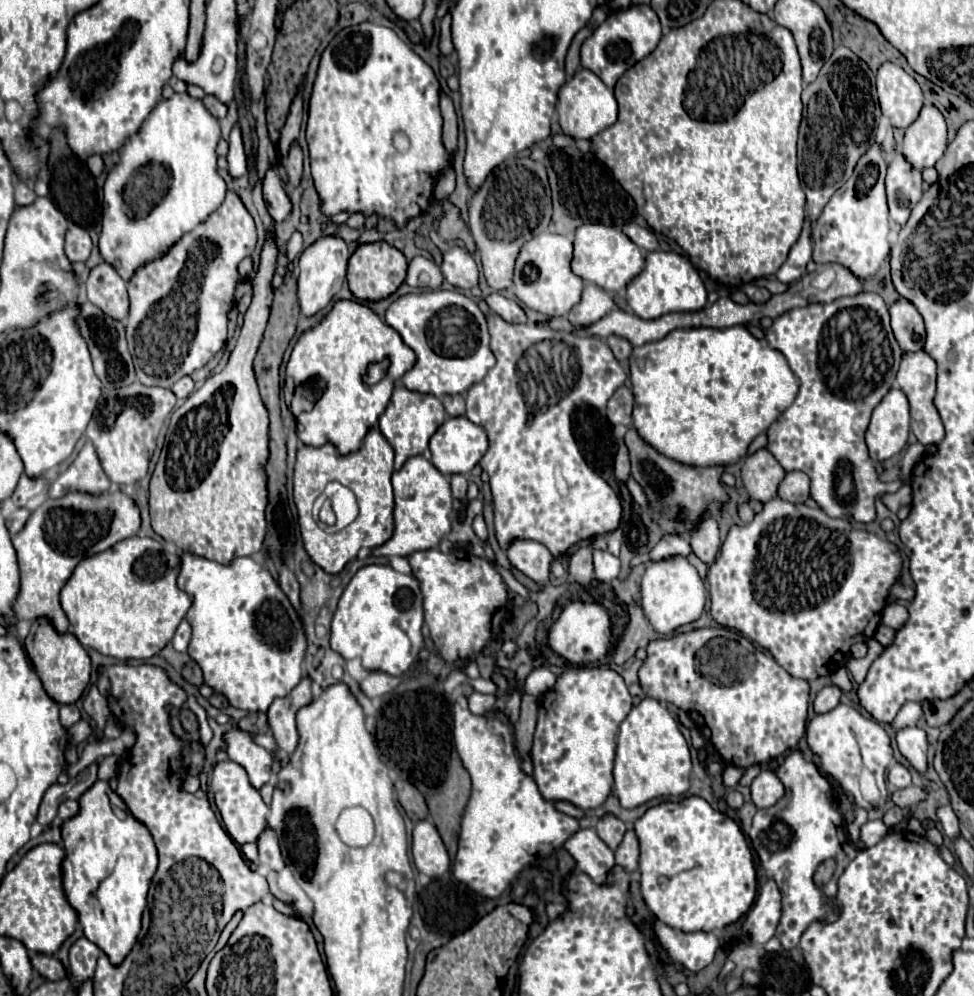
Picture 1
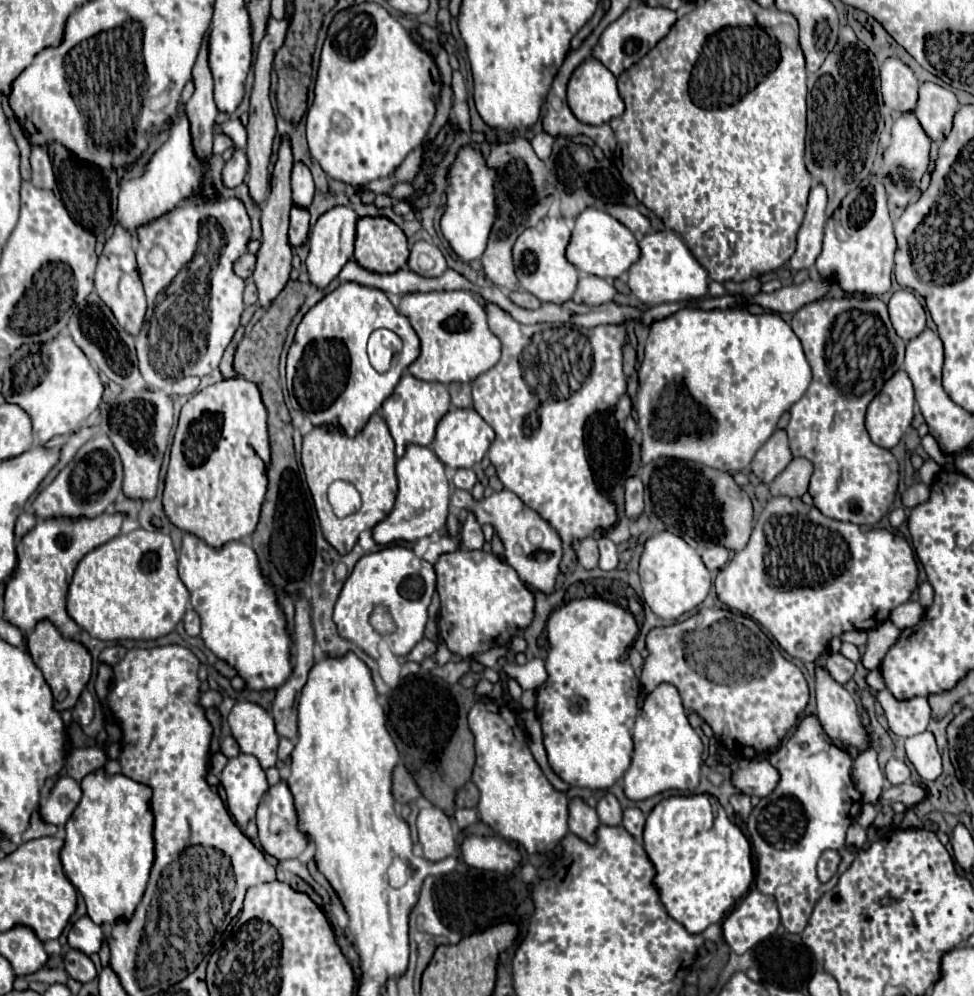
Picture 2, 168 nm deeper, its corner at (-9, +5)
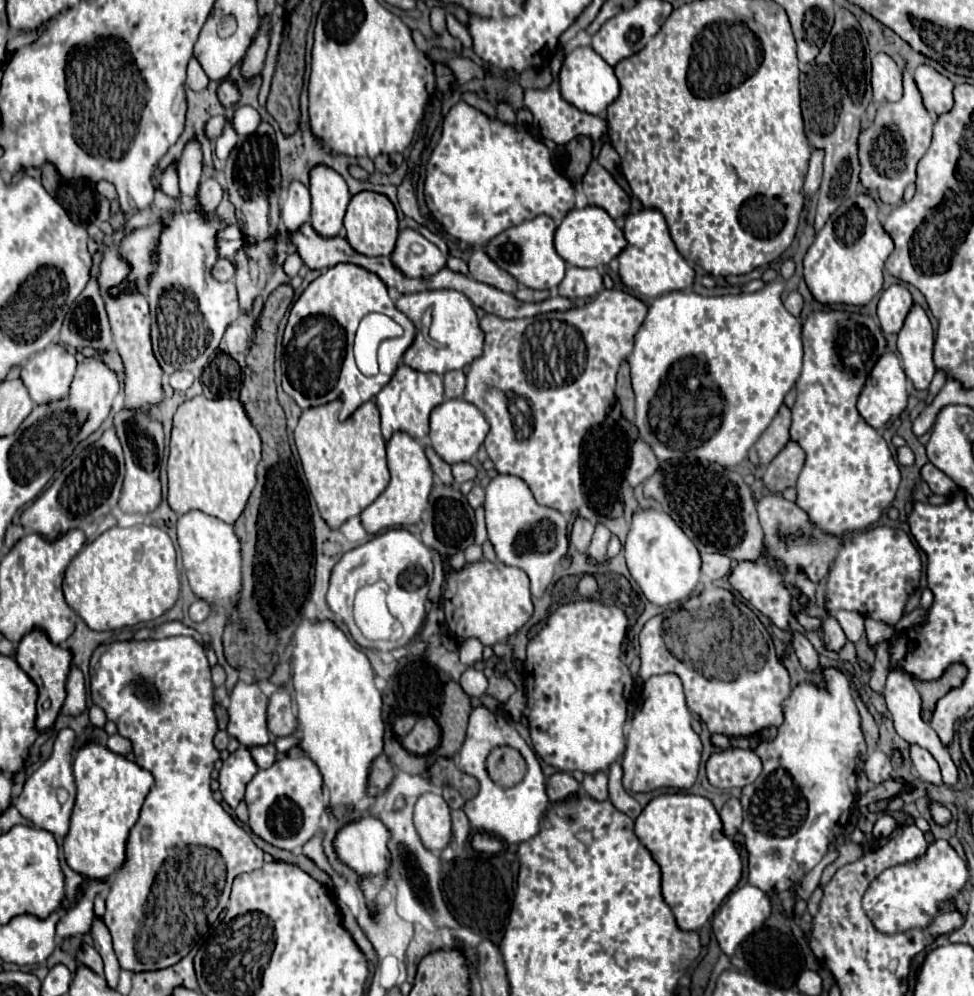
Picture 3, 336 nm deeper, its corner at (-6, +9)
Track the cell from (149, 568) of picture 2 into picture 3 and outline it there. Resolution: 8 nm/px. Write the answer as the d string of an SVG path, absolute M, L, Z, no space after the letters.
M135 525L129 529L111 527L93 543L87 543L69 563L63 581L67 605L87 623L93 631L113 631L153 621L169 611L179 597L179 573L175 561L175 547L171 537L153 525Z

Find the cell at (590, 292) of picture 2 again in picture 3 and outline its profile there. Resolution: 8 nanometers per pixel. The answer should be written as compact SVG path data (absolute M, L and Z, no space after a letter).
M567 267L565 279L559 285L559 295L577 299L589 299L603 291L603 275L597 269L581 269L581 267Z

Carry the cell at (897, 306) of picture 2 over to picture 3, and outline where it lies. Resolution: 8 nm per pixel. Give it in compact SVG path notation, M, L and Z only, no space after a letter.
M891 285L883 291L879 305L877 305L877 317L881 321L881 329L889 333L899 333L909 311L913 309L913 297L907 287L903 285Z

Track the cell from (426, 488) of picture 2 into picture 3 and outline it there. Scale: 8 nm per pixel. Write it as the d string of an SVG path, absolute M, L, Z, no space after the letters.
M393 433L391 441L387 443L387 465L391 471L391 481L387 489L359 515L365 531L371 535L385 529L419 523L433 489L433 469L425 455L425 447L407 433Z

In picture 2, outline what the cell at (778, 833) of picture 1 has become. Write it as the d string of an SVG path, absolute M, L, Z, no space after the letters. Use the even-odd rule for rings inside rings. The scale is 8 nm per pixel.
M806 715L800 719L794 735L786 739L768 761L778 769L780 781L774 791L760 799L760 803L752 809L748 817L748 833L752 839L752 849L756 855L756 889L766 895L774 895L782 925L788 933L802 933L816 901L838 883L838 877L850 867L852 851L846 845L846 829L852 819L858 817L862 807L862 795L852 783L852 755L832 743L832 739L824 733L816 715ZM834 849L840 855L840 865L836 875L828 883L820 883L816 877L816 863L822 851Z

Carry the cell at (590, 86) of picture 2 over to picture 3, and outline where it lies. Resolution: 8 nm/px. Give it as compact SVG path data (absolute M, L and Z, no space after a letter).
M577 47L567 53L567 61L563 61L563 69L559 73L559 85L567 103L591 115L603 115L607 107L619 97L619 83L615 79L613 67L607 65L603 57L599 57L599 53L595 53L591 47Z

